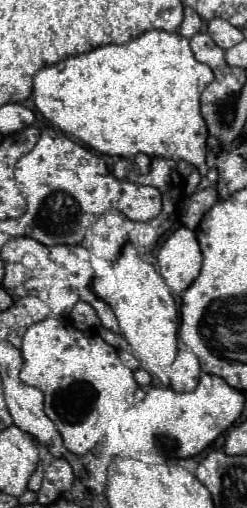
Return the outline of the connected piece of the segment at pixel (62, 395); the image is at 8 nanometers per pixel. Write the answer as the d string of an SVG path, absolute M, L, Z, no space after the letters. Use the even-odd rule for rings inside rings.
M45 318L37 324L31 324L23 336L23 370L21 380L29 386L43 390L45 394L45 414L53 420L57 432L63 438L63 444L73 454L87 454L93 450L105 434L107 420L111 412L117 412L131 404L133 392L139 384L133 380L133 372L119 360L119 354L109 346L97 332L81 332L69 322L63 323L57 318Z

